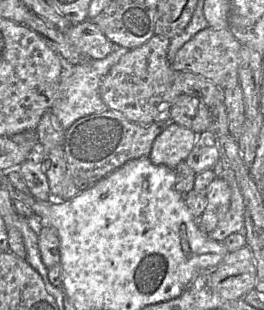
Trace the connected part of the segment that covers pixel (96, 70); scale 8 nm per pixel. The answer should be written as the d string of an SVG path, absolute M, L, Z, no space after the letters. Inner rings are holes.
M115 47L113 51L103 59L85 59L77 65L64 64L57 91L57 99L50 111L59 119L65 132L77 120L92 114L99 114L108 109L100 96L100 83L110 68L118 63L120 58L126 54L128 50L129 49L124 47Z

